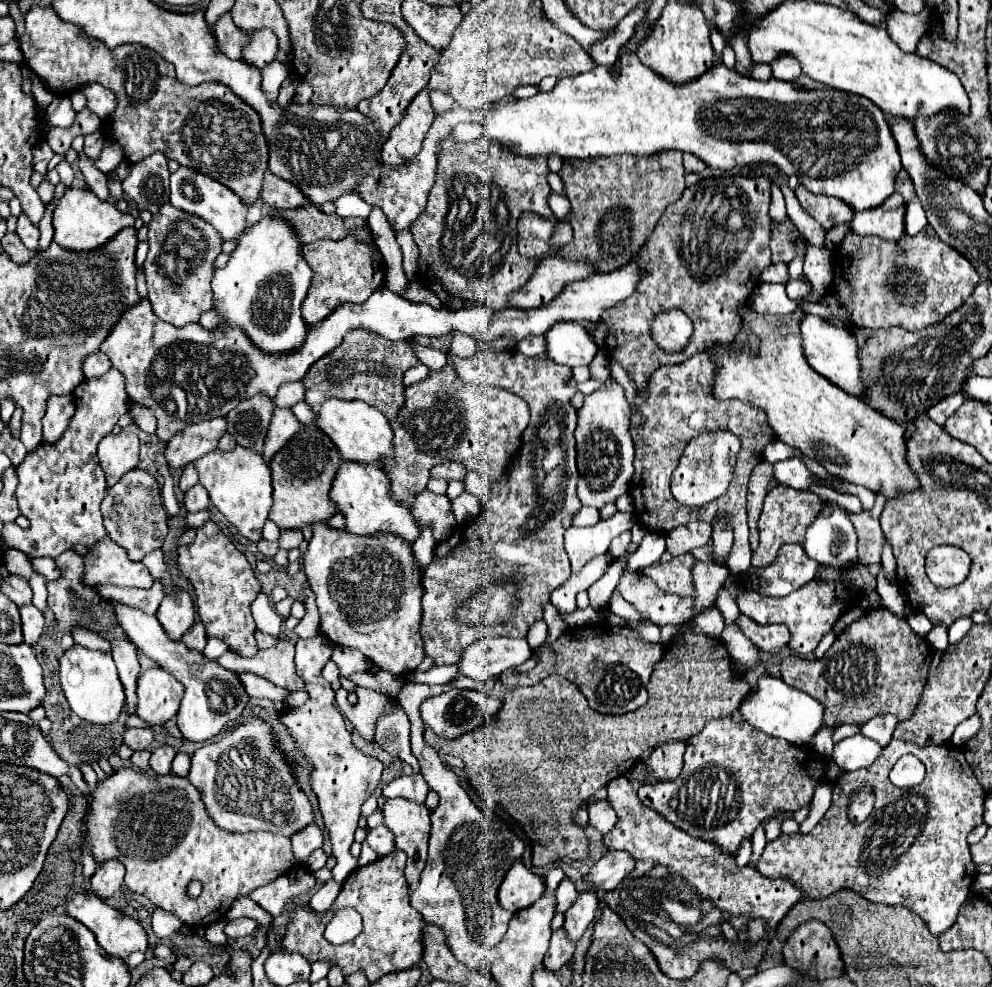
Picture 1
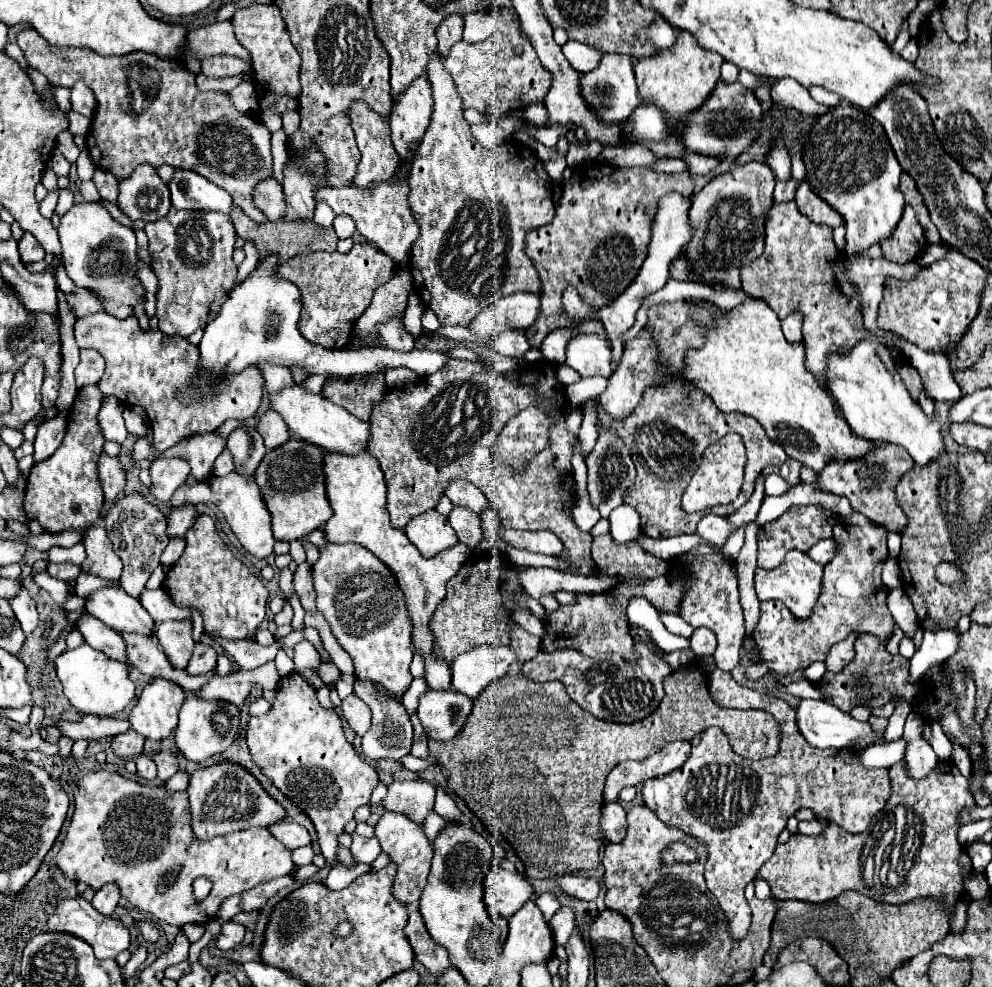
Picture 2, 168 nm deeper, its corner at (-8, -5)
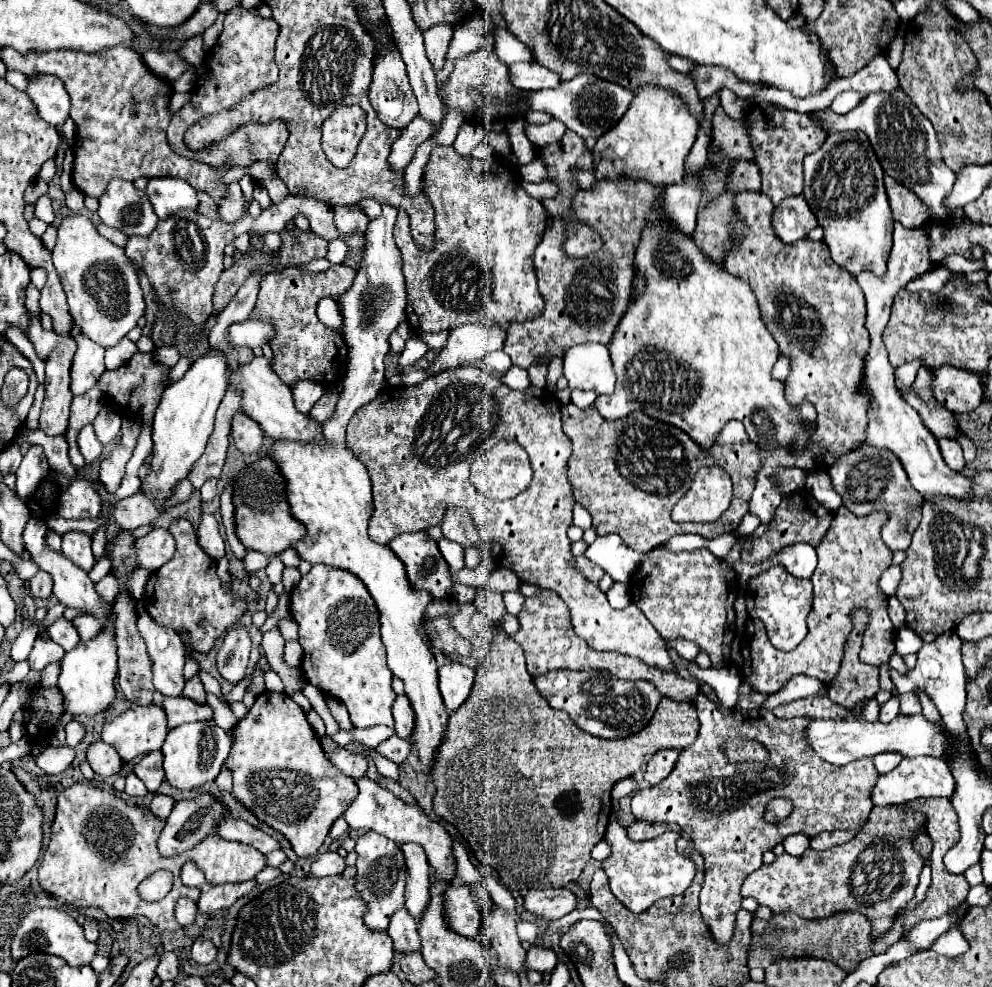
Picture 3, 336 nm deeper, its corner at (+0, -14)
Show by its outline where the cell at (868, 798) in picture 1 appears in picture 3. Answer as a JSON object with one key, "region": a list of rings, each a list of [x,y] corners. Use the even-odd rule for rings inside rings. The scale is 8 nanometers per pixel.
{"region":[[[699,694],[695,698],[695,708],[699,702],[699,734],[697,740],[681,750],[679,760],[673,768],[673,772],[657,786],[639,790],[631,798],[631,810],[637,820],[649,820],[649,822],[675,822],[679,824],[681,832],[689,834],[689,840],[701,850],[701,856],[705,858],[705,884],[701,890],[701,912],[705,924],[711,928],[711,934],[715,940],[729,942],[735,928],[735,912],[741,908],[743,896],[741,886],[743,880],[757,870],[761,862],[761,854],[765,850],[775,848],[775,844],[783,842],[789,834],[805,834],[805,836],[817,836],[825,830],[849,830],[857,828],[861,822],[867,820],[873,804],[871,804],[871,788],[875,786],[875,780],[879,778],[879,772],[873,766],[873,760],[853,760],[845,766],[833,766],[823,762],[813,748],[805,750],[805,730],[811,724],[811,718],[791,718],[781,720],[775,718],[771,710],[721,710],[715,702],[711,702],[705,694]],[[729,736],[737,736],[743,740],[757,740],[765,746],[769,752],[769,758],[761,764],[727,764],[727,758],[723,758],[721,746]],[[785,796],[793,800],[793,812],[783,824],[767,824],[763,820],[763,812],[769,800]]]}

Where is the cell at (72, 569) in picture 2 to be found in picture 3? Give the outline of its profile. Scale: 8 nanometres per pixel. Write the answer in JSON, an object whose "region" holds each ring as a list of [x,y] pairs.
{"region":[[[37,572],[29,580],[29,590],[33,598],[49,598],[51,596],[51,578],[45,576],[45,572]]]}

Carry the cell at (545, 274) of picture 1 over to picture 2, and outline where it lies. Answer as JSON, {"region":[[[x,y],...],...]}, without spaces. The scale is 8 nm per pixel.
{"region":[[[517,291],[513,295],[501,297],[491,307],[483,309],[469,327],[483,339],[493,339],[505,327],[519,327],[527,329],[539,317],[541,307],[541,293],[523,293]]]}

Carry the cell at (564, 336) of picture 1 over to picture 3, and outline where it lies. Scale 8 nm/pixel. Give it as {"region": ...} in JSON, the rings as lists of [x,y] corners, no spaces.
{"region":[[[577,344],[575,348],[569,348],[565,352],[565,378],[569,380],[569,388],[579,388],[579,390],[593,390],[597,394],[611,394],[615,386],[615,372],[611,366],[609,350],[603,344]]]}

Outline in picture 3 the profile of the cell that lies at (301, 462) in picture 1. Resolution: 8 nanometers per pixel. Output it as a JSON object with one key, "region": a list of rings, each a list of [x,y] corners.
{"region":[[[261,458],[245,466],[233,482],[233,506],[235,506],[235,532],[239,542],[247,550],[273,556],[289,548],[303,538],[303,526],[291,520],[287,500],[283,496],[283,476],[271,458]]]}

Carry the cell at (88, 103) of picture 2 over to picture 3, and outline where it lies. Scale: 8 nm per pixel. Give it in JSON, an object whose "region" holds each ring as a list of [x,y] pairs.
{"region":[[[33,74],[27,76],[27,96],[31,98],[33,106],[37,108],[39,118],[57,128],[69,118],[69,94],[63,82],[51,74]]]}

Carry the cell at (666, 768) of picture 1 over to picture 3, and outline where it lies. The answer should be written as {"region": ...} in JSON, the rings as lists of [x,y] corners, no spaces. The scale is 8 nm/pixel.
{"region":[[[661,750],[661,752],[657,752],[657,754],[649,760],[643,778],[645,778],[651,786],[659,784],[661,780],[665,780],[665,778],[671,774],[671,770],[673,770],[673,766],[675,766],[675,762],[677,762],[677,756],[679,756],[677,750]]]}

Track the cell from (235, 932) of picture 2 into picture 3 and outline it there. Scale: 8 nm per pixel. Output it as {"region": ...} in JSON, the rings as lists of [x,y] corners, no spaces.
{"region":[[[197,938],[191,946],[191,960],[195,960],[197,964],[211,964],[217,956],[217,948],[213,946],[213,942],[205,940],[205,938]]]}

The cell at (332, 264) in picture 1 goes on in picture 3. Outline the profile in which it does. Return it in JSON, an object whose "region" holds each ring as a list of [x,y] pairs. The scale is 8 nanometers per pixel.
{"region":[[[345,264],[331,266],[329,270],[317,274],[307,274],[289,266],[267,272],[263,276],[261,290],[249,318],[273,326],[273,336],[269,342],[273,350],[271,366],[283,384],[293,386],[299,380],[311,380],[325,388],[333,388],[343,380],[347,362],[347,344],[337,330],[319,322],[315,306],[323,296],[333,298],[339,292],[345,292],[351,286],[353,278],[355,268],[349,268]]]}

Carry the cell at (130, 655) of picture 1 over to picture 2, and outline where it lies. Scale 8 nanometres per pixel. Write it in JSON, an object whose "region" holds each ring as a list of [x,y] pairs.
{"region":[[[85,615],[79,621],[79,631],[85,637],[85,643],[89,643],[91,647],[103,651],[105,655],[109,655],[111,659],[129,663],[127,659],[127,645],[125,639],[111,627],[107,627],[105,623],[99,623],[99,619],[95,619],[93,615]]]}

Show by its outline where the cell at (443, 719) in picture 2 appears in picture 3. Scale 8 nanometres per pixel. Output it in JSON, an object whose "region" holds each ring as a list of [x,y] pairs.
{"region":[[[399,694],[395,698],[391,710],[393,710],[393,718],[395,718],[395,732],[397,732],[397,736],[407,740],[407,736],[411,732],[411,706],[407,704],[407,696]]]}

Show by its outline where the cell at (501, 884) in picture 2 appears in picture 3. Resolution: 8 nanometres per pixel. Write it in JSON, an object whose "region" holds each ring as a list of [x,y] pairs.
{"region":[[[451,884],[447,892],[443,892],[443,914],[453,932],[479,940],[479,910],[471,904],[467,886]]]}

